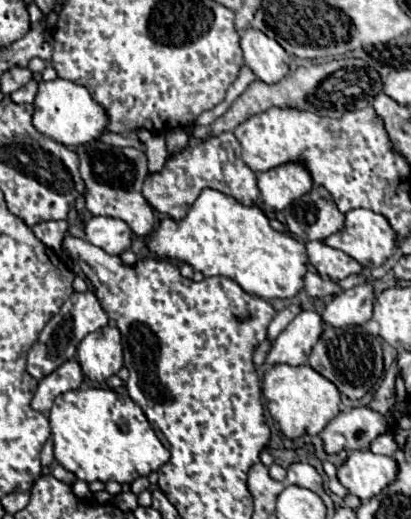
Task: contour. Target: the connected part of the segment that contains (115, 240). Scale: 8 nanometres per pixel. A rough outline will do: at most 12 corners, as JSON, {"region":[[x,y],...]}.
{"region":[[94,217],[86,239],[108,255],[130,249],[132,229],[120,219]]}

